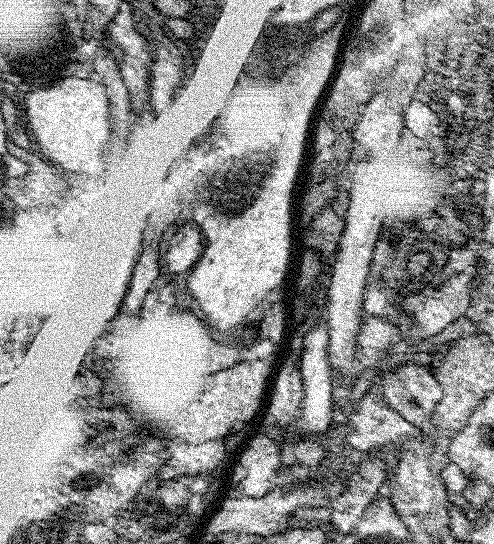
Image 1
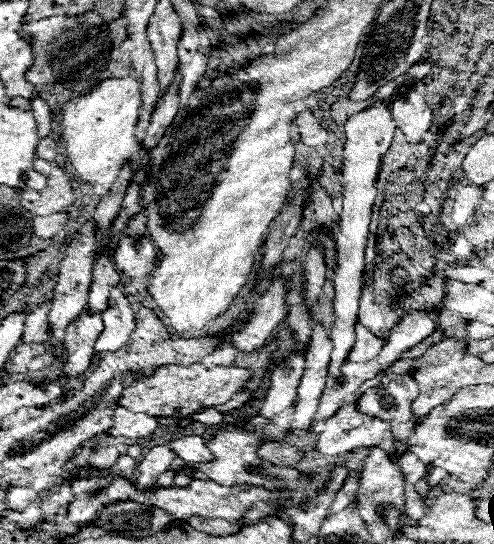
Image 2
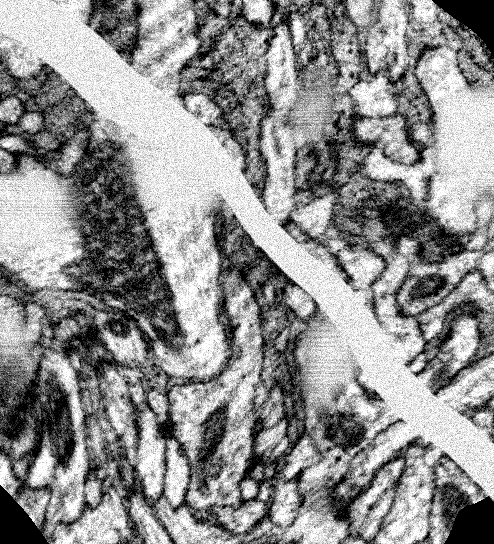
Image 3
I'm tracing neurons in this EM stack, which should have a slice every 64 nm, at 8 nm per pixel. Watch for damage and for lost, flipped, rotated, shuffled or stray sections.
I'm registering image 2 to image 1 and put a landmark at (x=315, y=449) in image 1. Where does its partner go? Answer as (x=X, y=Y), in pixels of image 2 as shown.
(x=289, y=454)

